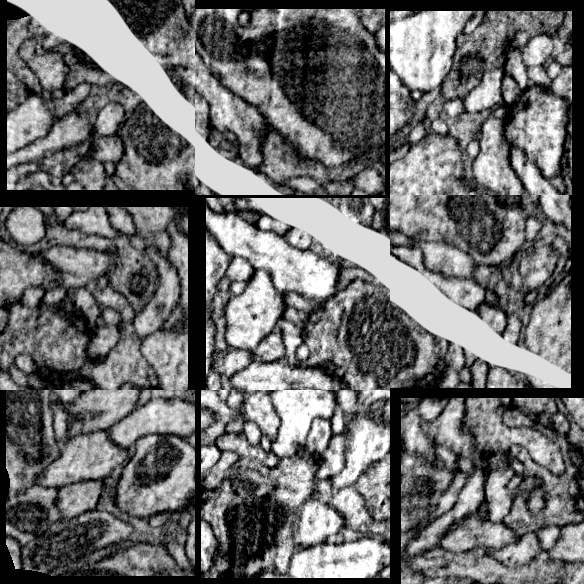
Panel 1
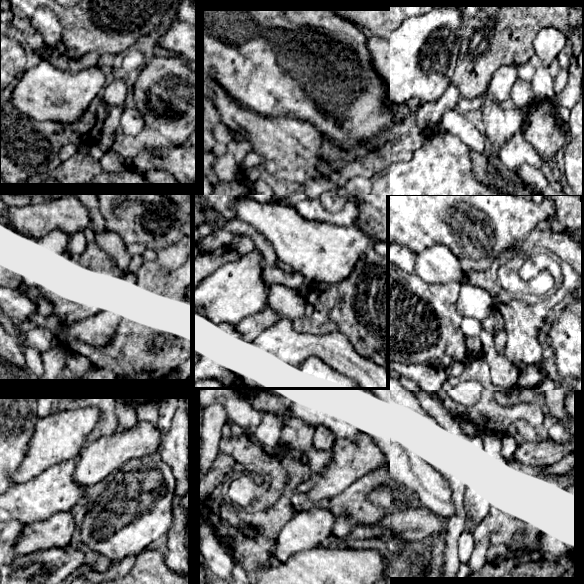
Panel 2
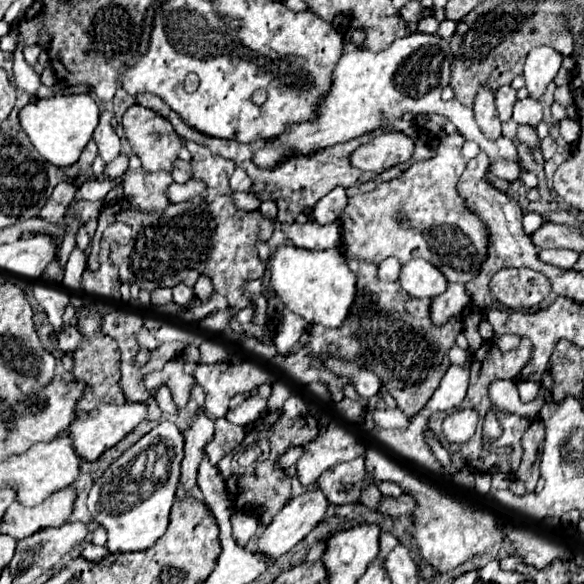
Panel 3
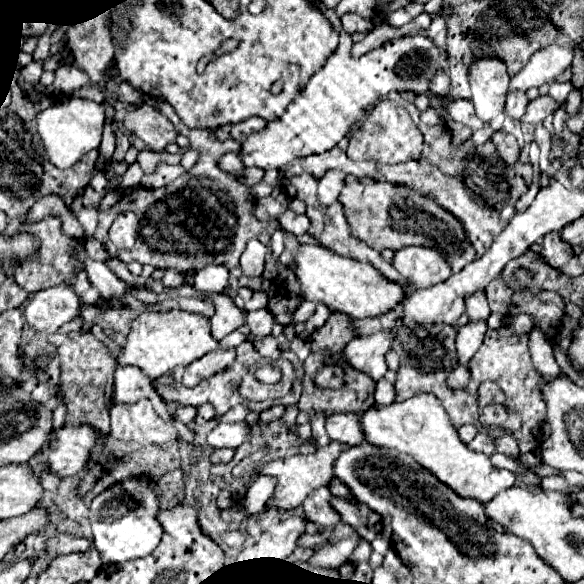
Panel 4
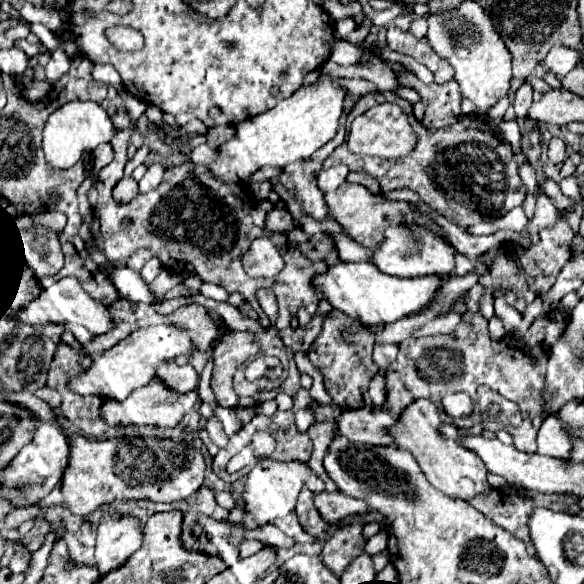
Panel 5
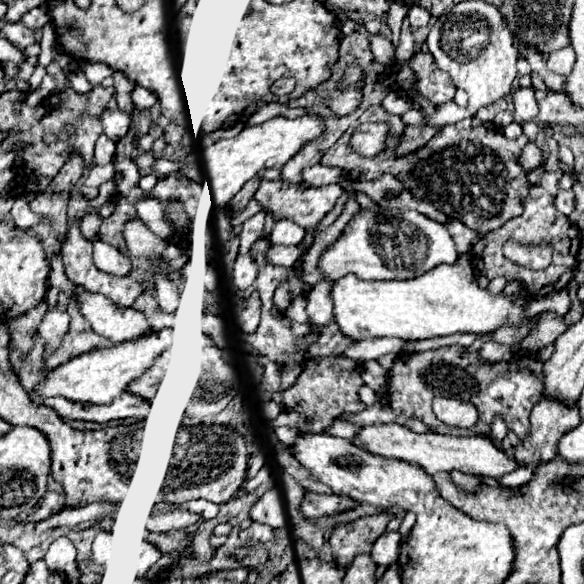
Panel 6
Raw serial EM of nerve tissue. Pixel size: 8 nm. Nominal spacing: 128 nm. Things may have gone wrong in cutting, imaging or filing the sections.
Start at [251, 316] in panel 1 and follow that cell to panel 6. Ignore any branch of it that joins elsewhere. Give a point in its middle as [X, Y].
[99, 377]

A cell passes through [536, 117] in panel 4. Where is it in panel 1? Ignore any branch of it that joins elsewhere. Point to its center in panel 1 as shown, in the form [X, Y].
[510, 86]

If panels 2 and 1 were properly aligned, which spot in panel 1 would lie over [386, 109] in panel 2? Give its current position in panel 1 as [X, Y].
[379, 102]

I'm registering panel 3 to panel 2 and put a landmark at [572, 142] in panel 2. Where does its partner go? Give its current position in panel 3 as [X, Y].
[564, 158]

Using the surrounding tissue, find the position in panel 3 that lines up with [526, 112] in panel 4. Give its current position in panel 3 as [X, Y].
[523, 118]

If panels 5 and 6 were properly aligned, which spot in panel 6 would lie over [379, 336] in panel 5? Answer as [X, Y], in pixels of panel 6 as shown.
[369, 343]

